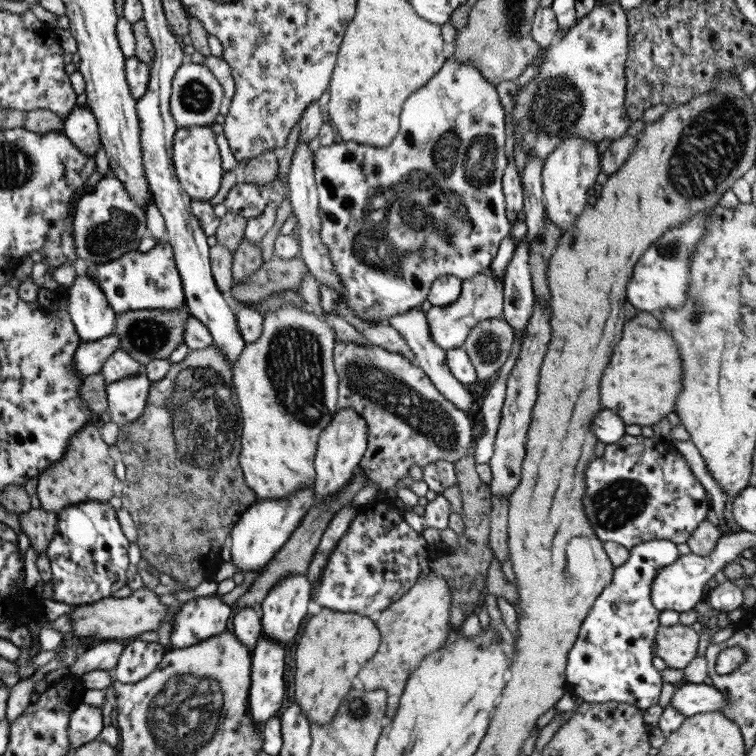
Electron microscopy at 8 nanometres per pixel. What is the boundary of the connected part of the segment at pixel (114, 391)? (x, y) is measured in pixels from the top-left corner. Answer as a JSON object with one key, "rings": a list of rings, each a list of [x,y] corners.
{"rings":[[[145,374],[108,383],[106,394],[110,420],[122,427],[132,424],[147,407],[150,387],[151,380]]]}

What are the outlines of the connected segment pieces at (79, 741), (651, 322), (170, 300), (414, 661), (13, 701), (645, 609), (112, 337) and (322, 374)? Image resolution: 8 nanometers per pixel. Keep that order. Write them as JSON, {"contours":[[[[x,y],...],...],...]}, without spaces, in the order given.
{"contours":[[[[80,703],[70,715],[68,742],[72,750],[98,739],[104,725],[102,708]]],[[[638,311],[626,321],[622,340],[600,381],[601,408],[616,412],[625,425],[638,424],[642,427],[656,424],[669,412],[675,412],[678,392],[682,390],[682,368],[676,342],[654,316]]],[[[166,239],[160,240],[154,248],[151,248],[146,252],[133,250],[132,252],[123,254],[123,256],[120,256],[120,259],[117,260],[110,260],[105,264],[94,263],[88,268],[86,274],[97,280],[97,283],[106,295],[106,298],[116,315],[133,310],[176,310],[177,308],[186,305],[181,276],[179,275],[174,262],[173,248]]],[[[428,573],[417,579],[407,594],[380,612],[374,621],[381,632],[381,641],[375,655],[360,670],[358,678],[366,684],[366,690],[384,688],[387,692],[386,716],[393,719],[399,707],[400,697],[411,672],[432,651],[444,646],[450,636],[450,608],[452,594],[443,576]]],[[[50,660],[48,664],[40,666],[36,669],[36,672],[28,680],[20,680],[9,690],[8,704],[6,709],[7,719],[11,723],[16,720],[27,708],[32,704],[30,702],[30,696],[35,692],[35,682],[43,679],[46,674],[52,670],[57,669],[60,666],[64,666],[65,663],[61,660]]],[[[652,540],[638,544],[629,551],[629,557],[624,564],[613,570],[610,584],[604,588],[597,600],[592,604],[588,616],[583,620],[578,638],[567,656],[565,677],[568,689],[576,698],[586,702],[625,702],[646,711],[650,706],[658,704],[662,684],[662,675],[653,665],[654,639],[659,627],[659,612],[652,605],[651,588],[658,571],[668,564],[674,564],[680,554],[677,545],[668,540]]],[[[113,332],[94,342],[81,341],[71,365],[77,370],[80,378],[96,374],[106,359],[118,349],[120,349],[120,339]]],[[[290,305],[278,307],[274,312],[270,311],[262,315],[263,323],[261,335],[255,341],[246,343],[244,350],[240,353],[239,359],[233,365],[232,375],[233,386],[235,387],[234,392],[237,393],[239,405],[240,408],[242,408],[241,451],[239,454],[240,469],[242,470],[248,488],[256,494],[258,500],[270,500],[294,496],[298,490],[304,490],[304,486],[313,486],[316,476],[314,460],[317,451],[317,442],[320,433],[322,433],[324,428],[331,423],[336,408],[338,407],[339,376],[336,374],[333,363],[333,348],[336,341],[336,333],[334,332],[334,329],[328,325],[328,322],[324,317],[316,316],[311,311],[306,312],[302,309],[291,307]]]]}

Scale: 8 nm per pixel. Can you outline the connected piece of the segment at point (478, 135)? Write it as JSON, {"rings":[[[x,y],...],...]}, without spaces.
{"rings":[[[450,55],[442,68],[422,88],[413,92],[403,104],[400,114],[400,130],[394,140],[384,148],[377,149],[369,144],[353,141],[332,143],[321,146],[313,154],[315,183],[319,194],[319,215],[321,218],[320,236],[330,251],[332,266],[344,285],[344,301],[356,316],[370,324],[379,324],[388,320],[390,315],[402,314],[410,309],[420,307],[428,298],[433,282],[442,275],[454,275],[461,281],[471,279],[490,268],[500,243],[510,233],[511,222],[506,216],[506,201],[503,193],[502,177],[507,165],[504,143],[506,142],[505,112],[498,98],[496,85],[489,83],[482,73],[472,64],[460,64]]]}

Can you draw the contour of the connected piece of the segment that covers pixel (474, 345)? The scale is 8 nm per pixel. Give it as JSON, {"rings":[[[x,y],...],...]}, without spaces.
{"rings":[[[490,318],[472,327],[464,344],[477,378],[487,384],[498,375],[506,362],[515,330],[504,320]]]}

